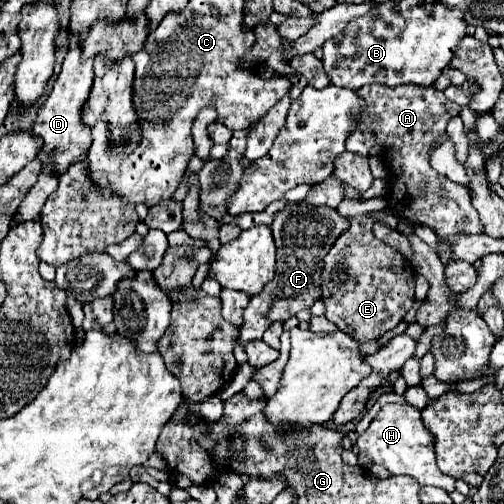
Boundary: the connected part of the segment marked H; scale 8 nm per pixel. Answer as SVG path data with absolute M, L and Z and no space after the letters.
M390 403L384 405L370 427L358 437L358 451L360 455L368 455L378 465L386 465L392 475L410 475L420 485L440 487L446 493L454 491L454 479L444 475L436 467L436 453L434 453L434 435L426 429L420 409L408 403Z

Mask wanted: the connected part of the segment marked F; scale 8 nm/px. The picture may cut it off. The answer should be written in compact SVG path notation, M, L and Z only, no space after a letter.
M286 205L274 215L272 235L278 247L276 255L276 275L266 287L254 295L244 311L244 325L240 327L238 341L246 345L248 341L262 339L262 333L274 323L284 323L302 309L312 307L322 297L322 271L324 257L328 255L334 241L350 227L348 217L336 213L334 207L308 207L308 205Z

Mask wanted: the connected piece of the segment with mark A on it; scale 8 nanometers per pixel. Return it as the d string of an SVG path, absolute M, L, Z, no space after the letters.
M366 85L356 91L360 99L364 99L362 109L362 121L354 129L354 133L348 135L345 148L347 151L367 157L370 148L378 143L386 145L386 151L382 153L382 161L386 169L392 175L390 183L390 197L388 207L402 219L426 225L436 231L436 235L452 235L452 233L484 233L484 227L480 221L477 211L474 209L470 199L469 190L464 185L452 183L444 175L436 173L430 167L430 153L432 143L438 141L445 133L448 121L459 115L461 106L448 100L443 92L434 91L434 87L382 87L382 85Z

